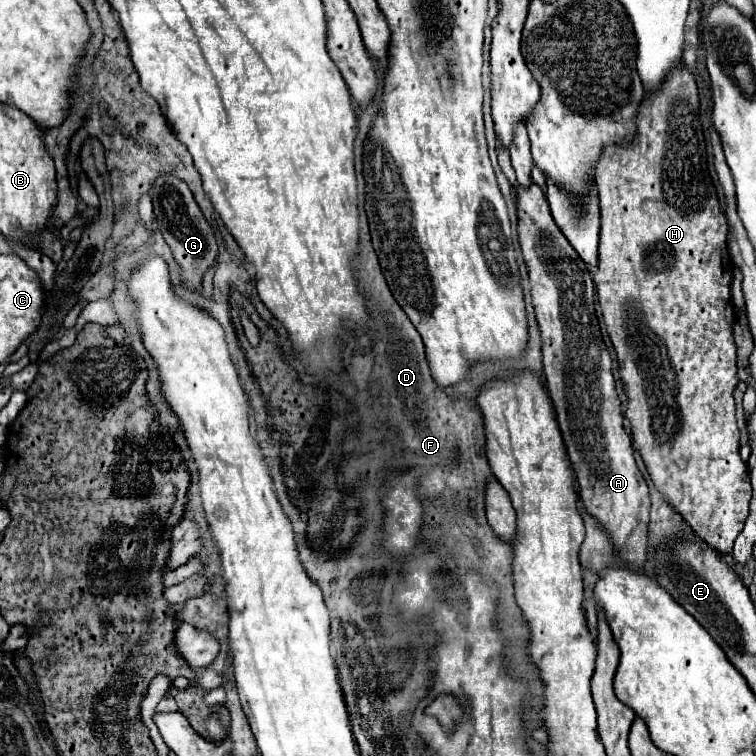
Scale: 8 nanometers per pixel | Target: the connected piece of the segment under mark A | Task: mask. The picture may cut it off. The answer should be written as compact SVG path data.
M531 183L529 189L519 187L517 191L517 211L519 211L519 245L523 259L529 271L529 285L533 307L537 315L537 323L543 337L543 371L545 371L545 385L549 397L555 407L557 423L567 447L567 455L573 465L573 473L579 483L579 495L585 509L607 529L613 537L613 543L619 547L621 559L627 561L627 567L639 569L645 561L647 549L647 523L649 523L649 489L645 485L643 475L639 473L633 457L631 437L623 427L621 415L621 401L615 393L615 381L611 373L611 357L601 339L599 323L595 317L595 285L587 271L587 265L563 237L561 229L555 225L547 199L543 191Z

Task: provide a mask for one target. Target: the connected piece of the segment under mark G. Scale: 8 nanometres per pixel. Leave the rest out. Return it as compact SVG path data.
M161 173L155 179L149 195L153 199L155 221L157 221L159 229L163 231L163 237L173 251L173 257L183 267L183 281L191 289L197 289L201 285L203 273L215 263L215 257L217 257L217 243L215 243L213 229L209 227L199 205L195 203L191 189L187 187L185 181L179 181L179 177L175 177L171 173Z

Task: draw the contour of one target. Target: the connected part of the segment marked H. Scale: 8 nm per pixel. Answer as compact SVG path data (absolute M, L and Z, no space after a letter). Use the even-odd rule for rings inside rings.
M683 63L675 67L659 93L649 95L637 115L637 135L631 145L615 145L603 151L599 165L595 167L595 183L599 193L601 205L601 239L599 239L599 271L593 277L597 285L597 297L603 311L603 321L607 325L607 333L611 337L613 349L617 353L619 363L619 377L623 381L623 389L627 393L627 411L625 419L631 423L633 445L641 453L645 467L653 479L653 485L659 489L663 499L683 517L683 521L691 527L691 531L705 541L711 549L719 553L731 553L735 537L741 533L743 523L749 515L749 499L751 499L751 485L747 479L747 465L739 455L739 429L735 417L735 399L733 389L737 385L737 353L733 343L733 323L737 321L735 307L731 303L729 287L733 279L733 263L727 251L727 219L719 207L717 191L713 187L711 175L707 171L707 151L705 151L705 137L699 123L699 95L697 83L693 73L689 73Z

